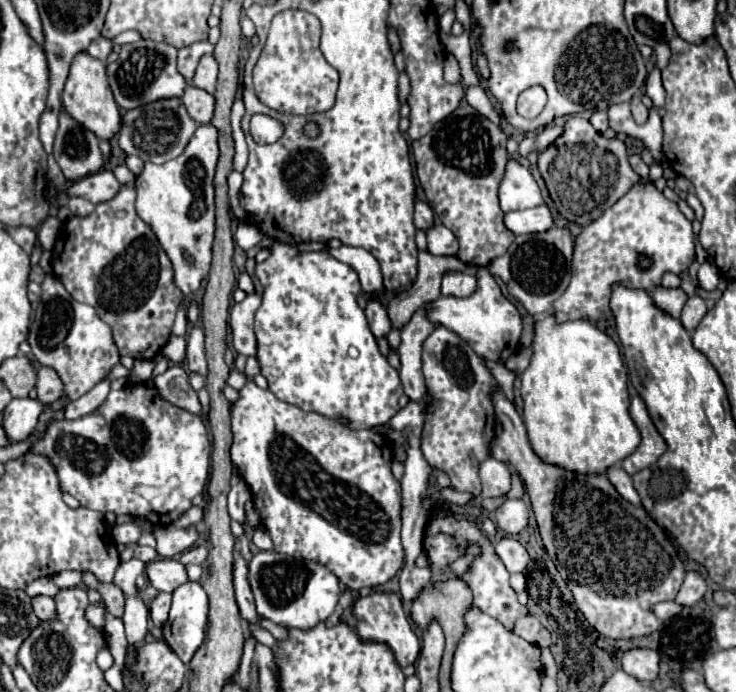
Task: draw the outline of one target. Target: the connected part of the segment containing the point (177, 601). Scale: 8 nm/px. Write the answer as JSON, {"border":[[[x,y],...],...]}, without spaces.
{"border":[[[185,582],[173,590],[173,606],[169,620],[163,626],[163,638],[183,664],[189,664],[203,644],[207,610],[207,594],[199,582]]]}

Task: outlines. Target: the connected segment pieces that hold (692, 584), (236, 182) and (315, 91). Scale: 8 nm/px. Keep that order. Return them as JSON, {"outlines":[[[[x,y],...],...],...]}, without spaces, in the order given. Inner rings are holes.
{"outlines":[[[[687,572],[685,582],[683,582],[683,586],[681,586],[675,602],[679,602],[679,604],[685,606],[685,608],[691,608],[697,600],[703,598],[705,590],[707,590],[705,578],[703,578],[699,572]]],[[[231,170],[231,174],[229,174],[229,198],[231,198],[231,204],[233,206],[237,206],[237,200],[239,200],[239,186],[243,184],[243,176],[241,176],[241,172],[237,172],[237,170]]],[[[285,10],[273,18],[267,44],[253,70],[255,94],[265,106],[283,114],[309,116],[325,112],[335,104],[339,74],[323,58],[319,50],[319,36],[319,20],[305,10]]]]}

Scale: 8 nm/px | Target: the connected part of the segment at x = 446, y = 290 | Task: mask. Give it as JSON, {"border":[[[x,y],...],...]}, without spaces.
{"border":[[[445,274],[443,278],[443,296],[457,296],[465,298],[471,296],[477,288],[477,278],[471,274]]]}

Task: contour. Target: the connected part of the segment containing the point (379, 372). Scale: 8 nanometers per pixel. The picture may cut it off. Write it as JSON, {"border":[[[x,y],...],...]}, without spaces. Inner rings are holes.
{"border":[[[275,242],[271,246],[271,256],[257,264],[257,270],[255,270],[261,286],[263,286],[263,302],[255,314],[255,336],[257,336],[257,360],[259,360],[259,366],[261,366],[261,374],[267,378],[269,382],[269,390],[283,402],[289,402],[289,404],[295,404],[299,406],[301,410],[305,412],[317,412],[325,418],[347,418],[347,426],[351,430],[363,430],[363,428],[375,428],[375,426],[381,426],[385,422],[389,422],[395,412],[399,410],[399,398],[403,396],[403,386],[401,386],[401,380],[399,380],[399,374],[397,370],[387,362],[387,358],[379,352],[379,346],[377,346],[377,340],[375,336],[371,334],[369,330],[369,324],[367,324],[367,318],[365,318],[365,312],[359,308],[357,304],[357,296],[361,294],[361,284],[359,284],[359,278],[357,278],[357,272],[349,266],[349,264],[343,264],[339,260],[335,260],[331,254],[327,252],[303,252],[299,254],[297,252],[297,246],[291,246],[291,244],[283,244],[283,242]]]}

